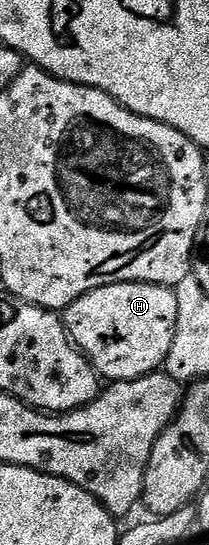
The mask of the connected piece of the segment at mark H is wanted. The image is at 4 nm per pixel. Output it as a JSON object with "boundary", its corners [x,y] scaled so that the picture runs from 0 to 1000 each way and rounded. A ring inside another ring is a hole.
{"boundary":[[[727,517],[522,521],[373,547],[297,571],[292,582],[344,629],[435,662],[478,695],[517,703],[632,701],[641,694],[746,684],[794,666],[847,609],[847,543],[823,527]]]}

